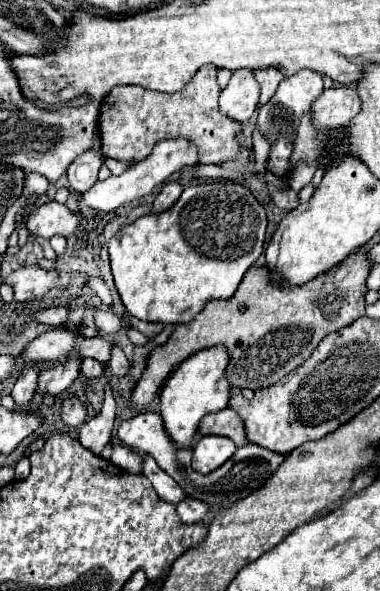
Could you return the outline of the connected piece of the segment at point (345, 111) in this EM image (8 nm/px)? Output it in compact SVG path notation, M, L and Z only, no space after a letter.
M352 87L326 89L312 103L312 125L318 133L344 127L352 117L358 115L358 109L360 109L360 99L356 99Z

